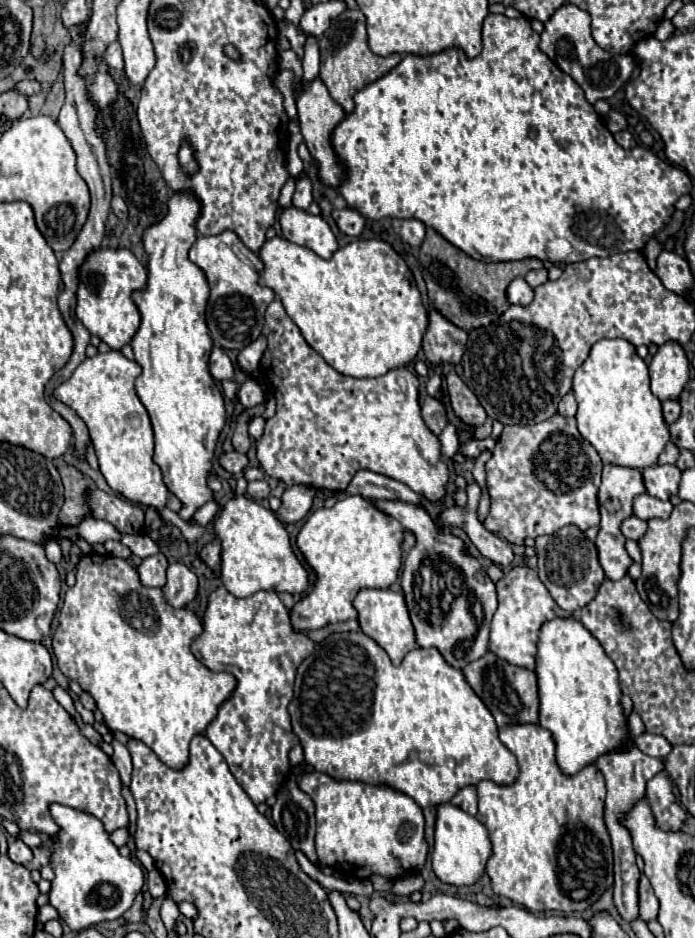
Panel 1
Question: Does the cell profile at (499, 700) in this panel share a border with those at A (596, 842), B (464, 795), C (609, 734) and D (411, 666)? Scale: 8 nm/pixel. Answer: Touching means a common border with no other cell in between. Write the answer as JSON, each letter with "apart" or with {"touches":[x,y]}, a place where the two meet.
{"A":{"touches":[517,723]},"B":"apart","C":{"touches":[537,694]},"D":{"touches":[480,698]}}

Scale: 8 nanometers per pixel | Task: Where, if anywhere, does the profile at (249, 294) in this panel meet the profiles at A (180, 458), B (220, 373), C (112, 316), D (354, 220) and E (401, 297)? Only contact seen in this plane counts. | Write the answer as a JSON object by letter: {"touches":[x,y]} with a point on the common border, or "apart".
{"A":{"touches":[208,285]},"B":{"touches":[221,347]},"C":"apart","D":"apart","E":{"touches":[258,276]}}

